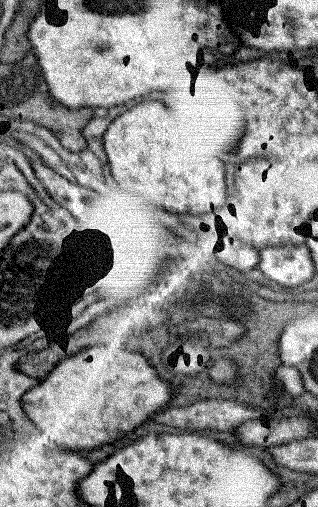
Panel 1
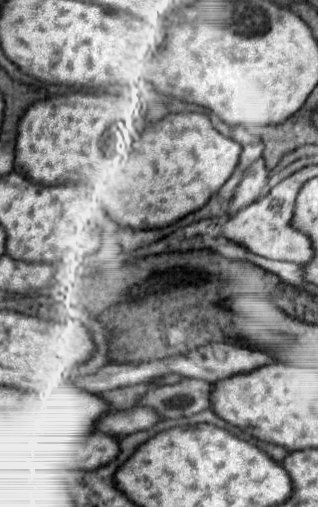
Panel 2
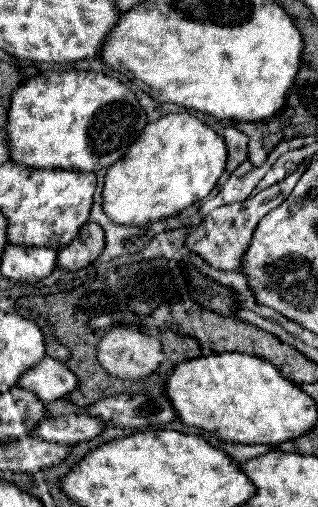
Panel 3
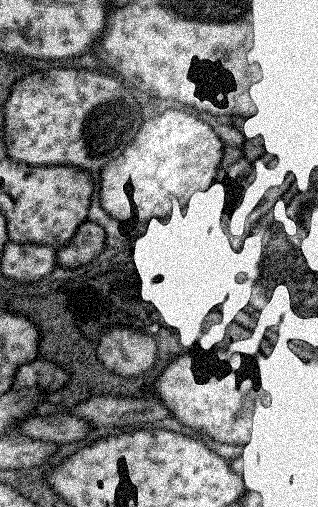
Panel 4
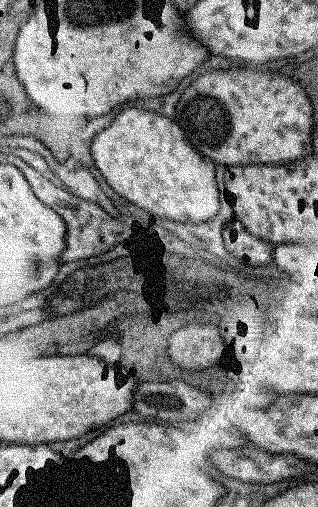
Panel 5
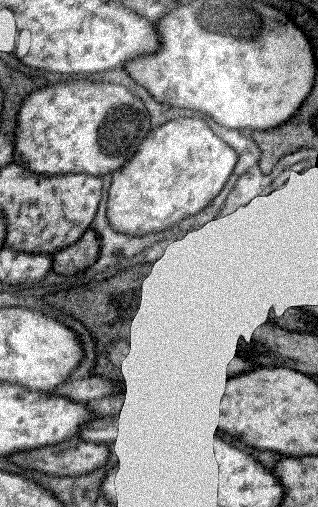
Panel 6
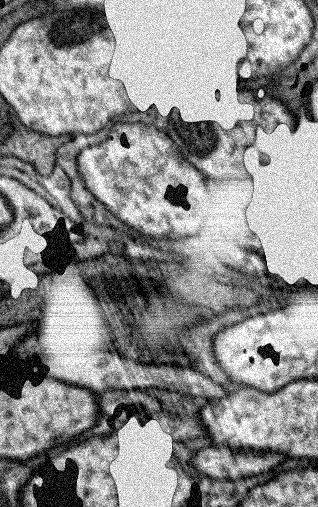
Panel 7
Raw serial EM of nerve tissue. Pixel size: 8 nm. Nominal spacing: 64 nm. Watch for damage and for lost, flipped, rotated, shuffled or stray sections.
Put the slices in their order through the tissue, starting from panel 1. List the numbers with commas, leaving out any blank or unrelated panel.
1, 4, 3, 5, 6, 2, 7

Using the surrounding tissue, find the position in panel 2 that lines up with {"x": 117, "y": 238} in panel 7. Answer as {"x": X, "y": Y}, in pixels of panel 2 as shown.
{"x": 202, "y": 230}

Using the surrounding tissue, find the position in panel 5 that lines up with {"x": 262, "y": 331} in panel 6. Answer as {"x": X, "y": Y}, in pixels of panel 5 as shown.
{"x": 62, "y": 323}

